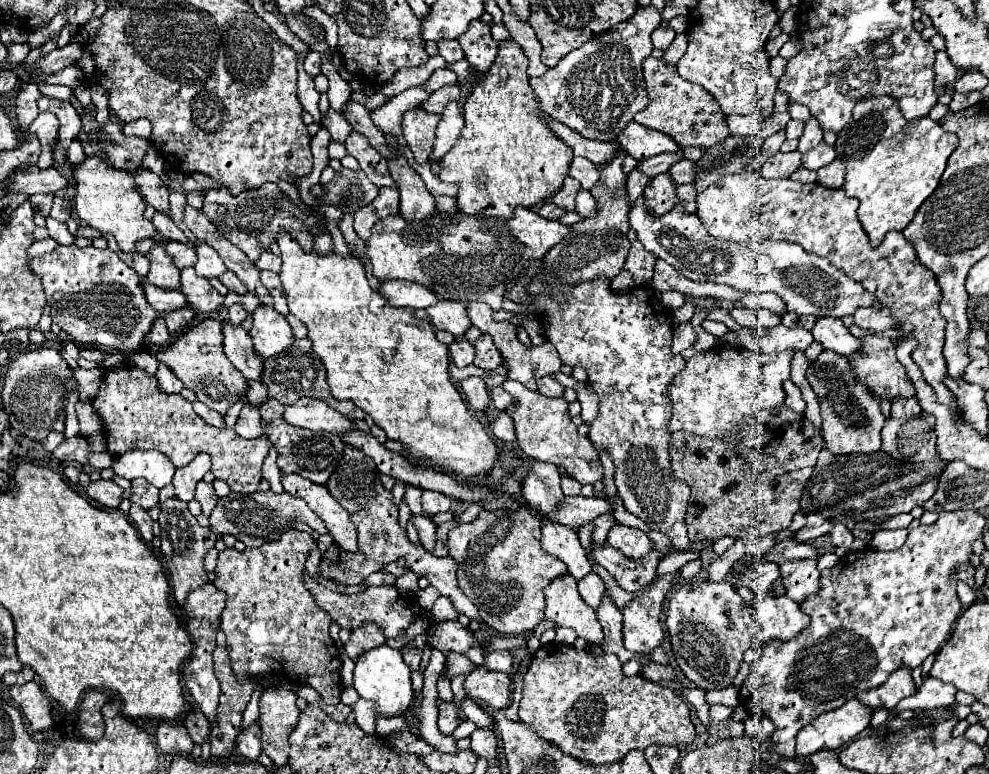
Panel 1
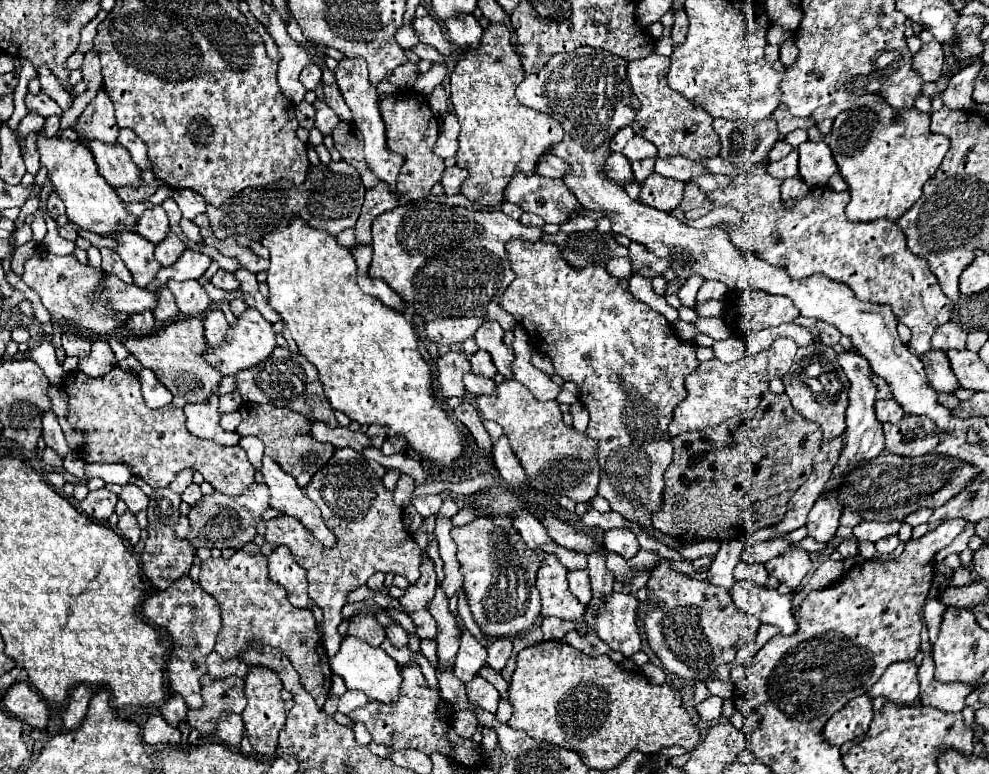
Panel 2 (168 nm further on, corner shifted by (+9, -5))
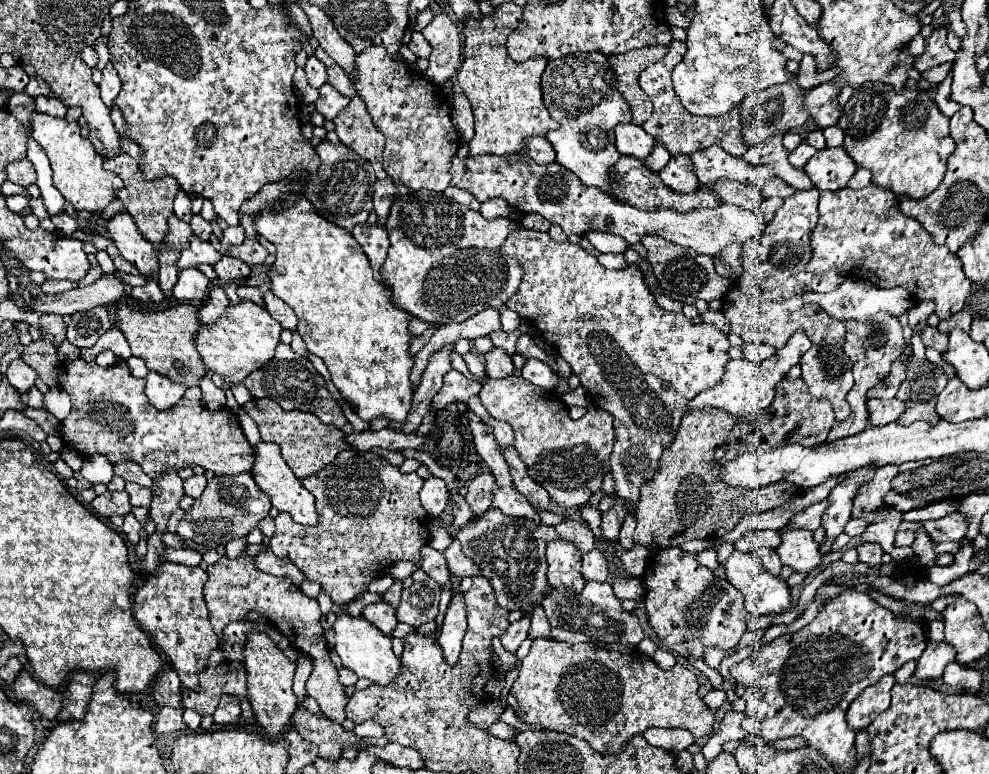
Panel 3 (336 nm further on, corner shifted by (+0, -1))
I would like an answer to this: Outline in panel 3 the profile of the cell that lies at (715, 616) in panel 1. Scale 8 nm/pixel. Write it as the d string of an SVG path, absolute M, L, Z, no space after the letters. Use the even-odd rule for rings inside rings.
M681 548L653 552L643 580L647 588L645 608L649 624L663 646L683 658L703 658L707 646L729 650L739 644L749 614L743 606L743 594L729 580L721 580L709 568L701 566L697 554Z

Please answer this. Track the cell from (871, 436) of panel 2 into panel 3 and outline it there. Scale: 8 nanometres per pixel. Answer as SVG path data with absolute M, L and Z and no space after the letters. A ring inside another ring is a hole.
M863 468L863 472L851 472L851 476L847 476L839 486L835 486L835 490L831 492L829 500L831 506L827 508L827 512L823 514L823 528L827 530L827 540L821 544L821 554L827 554L831 550L833 540L843 532L845 524L851 518L851 508L853 508L853 498L859 490L859 486L873 478L875 468Z

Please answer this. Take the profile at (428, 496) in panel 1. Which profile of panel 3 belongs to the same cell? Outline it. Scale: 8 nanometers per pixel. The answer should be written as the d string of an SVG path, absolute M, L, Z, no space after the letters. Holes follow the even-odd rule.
M431 476L425 480L423 490L421 490L421 504L433 518L437 518L443 512L447 498L449 498L449 492L447 492L445 482L441 478Z

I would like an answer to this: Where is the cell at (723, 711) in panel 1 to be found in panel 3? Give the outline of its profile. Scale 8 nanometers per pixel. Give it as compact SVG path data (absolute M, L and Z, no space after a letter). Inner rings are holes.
M711 690L711 692L707 692L705 694L705 698L703 698L703 702L711 708L711 710L717 710L717 708L721 708L723 704L725 704L725 690Z

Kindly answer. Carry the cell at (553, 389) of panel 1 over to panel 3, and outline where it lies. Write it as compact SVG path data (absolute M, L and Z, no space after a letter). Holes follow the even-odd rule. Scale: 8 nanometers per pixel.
M529 358L529 360L525 362L521 374L523 374L525 380L529 380L531 384L535 384L535 386L539 386L539 388L543 388L543 390L555 390L557 382L559 382L559 380L555 378L555 374L551 372L551 368L549 368L545 362L535 360L535 358Z

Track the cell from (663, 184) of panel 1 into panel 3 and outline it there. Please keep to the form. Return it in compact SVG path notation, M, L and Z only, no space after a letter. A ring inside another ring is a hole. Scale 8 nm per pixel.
M687 154L671 156L669 164L659 172L665 186L677 192L693 192L699 186L699 178L693 170L693 162Z

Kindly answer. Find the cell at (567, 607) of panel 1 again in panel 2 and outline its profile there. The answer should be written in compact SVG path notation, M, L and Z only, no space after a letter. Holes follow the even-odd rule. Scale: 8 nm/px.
M546 554L542 568L536 576L536 588L542 598L542 610L540 616L556 616L560 620L568 620L576 624L576 632L582 636L586 634L586 622L584 612L586 606L576 600L576 596L570 594L566 584L568 570L560 564L560 560L554 554Z

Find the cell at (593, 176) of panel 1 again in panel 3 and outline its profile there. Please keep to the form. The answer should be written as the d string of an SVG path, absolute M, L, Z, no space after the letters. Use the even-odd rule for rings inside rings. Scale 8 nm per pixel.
M531 136L525 140L525 154L539 162L539 164L549 164L555 160L555 150L551 148L551 144L547 144L547 140L543 136Z

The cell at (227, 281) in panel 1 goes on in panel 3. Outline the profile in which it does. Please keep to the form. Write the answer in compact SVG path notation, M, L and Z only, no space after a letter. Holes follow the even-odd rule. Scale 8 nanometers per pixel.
M223 256L213 266L213 270L225 282L229 282L229 280L241 280L241 278L247 278L251 274L251 268L243 260L235 260L233 256Z

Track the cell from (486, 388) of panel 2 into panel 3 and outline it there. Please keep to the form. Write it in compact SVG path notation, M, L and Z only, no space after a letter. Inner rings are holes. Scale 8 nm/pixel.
M467 352L467 354L463 354L463 360L465 360L467 368L469 368L477 378L483 378L483 376L485 376L485 364L483 364L483 360L481 360L477 354Z

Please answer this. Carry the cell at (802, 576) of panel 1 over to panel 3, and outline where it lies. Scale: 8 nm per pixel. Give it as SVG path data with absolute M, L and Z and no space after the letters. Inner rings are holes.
M787 526L779 534L781 544L775 548L775 552L779 554L781 562L785 566L791 566L795 572L811 574L821 562L819 544L813 540L813 532L805 528Z

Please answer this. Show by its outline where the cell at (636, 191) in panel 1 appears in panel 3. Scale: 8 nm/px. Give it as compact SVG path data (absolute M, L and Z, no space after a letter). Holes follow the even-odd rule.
M655 140L655 146L653 146L651 154L645 158L645 166L649 170L653 170L653 172L661 172L665 168L665 164L669 162L669 158L671 158L671 154L667 152L667 148L663 148L663 146L665 146L663 142Z

